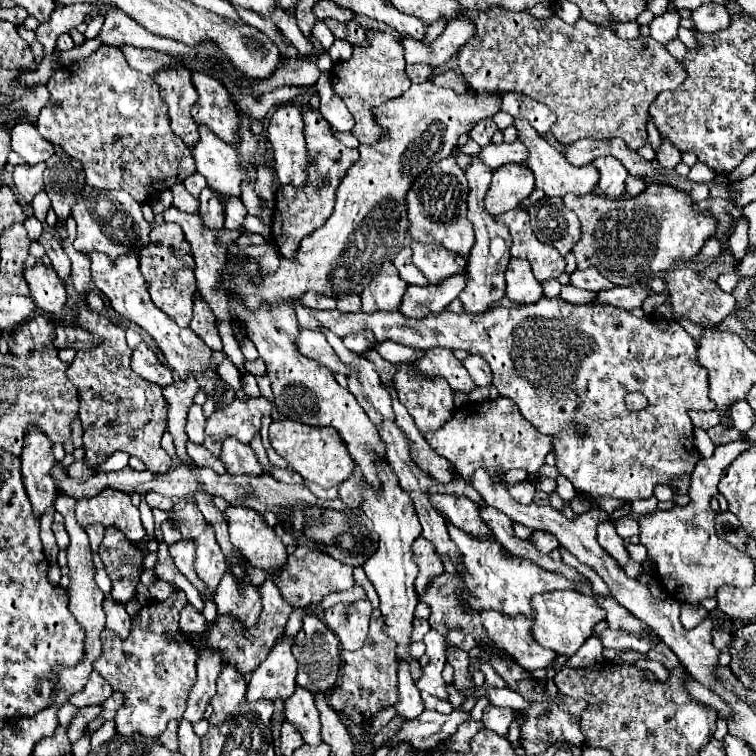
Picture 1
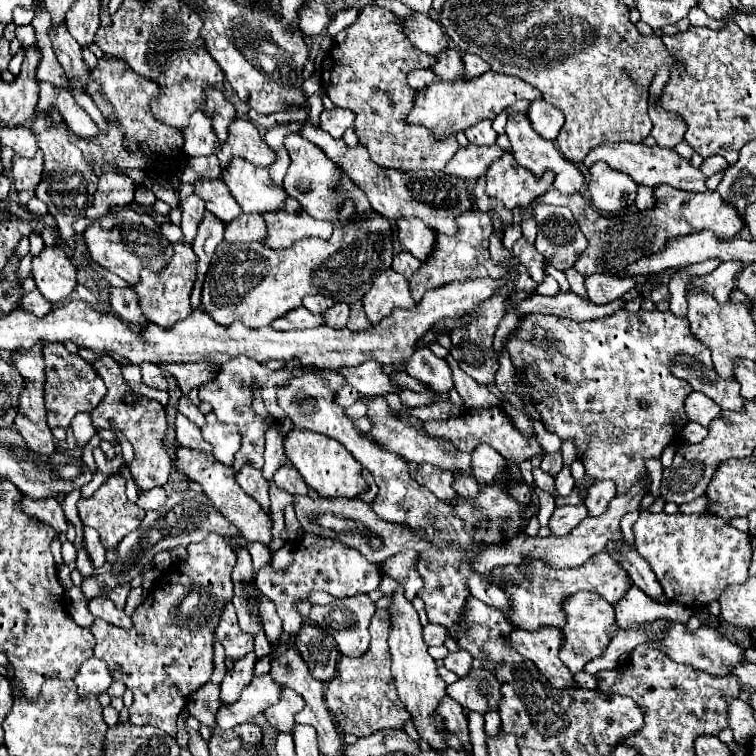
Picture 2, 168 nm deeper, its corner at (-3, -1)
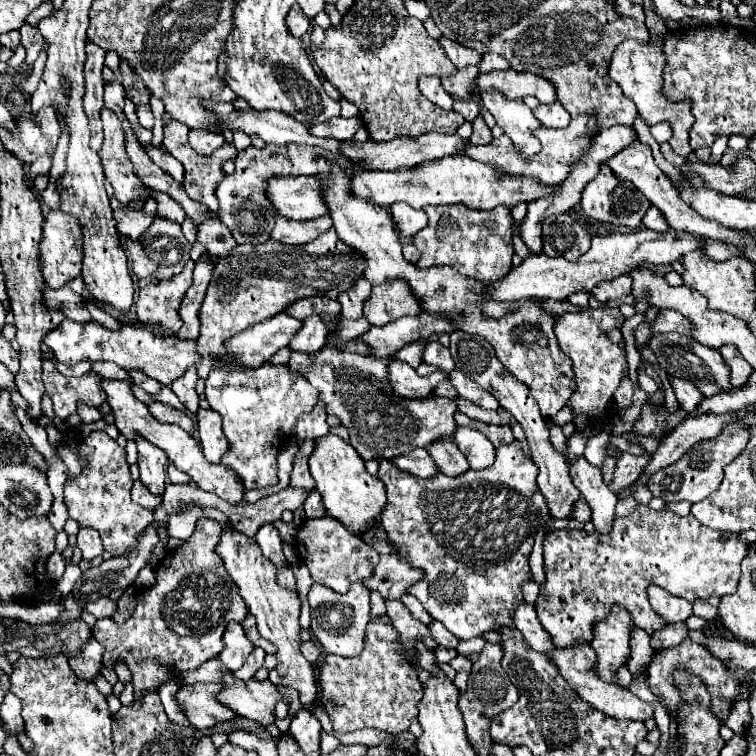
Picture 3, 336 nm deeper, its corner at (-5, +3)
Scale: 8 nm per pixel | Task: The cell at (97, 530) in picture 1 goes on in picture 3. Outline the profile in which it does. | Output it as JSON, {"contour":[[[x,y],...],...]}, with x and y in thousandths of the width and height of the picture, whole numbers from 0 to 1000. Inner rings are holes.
{"contour":[[[110,697],[110,700],[102,705],[102,721],[104,721],[107,731],[110,731],[110,739],[115,739],[115,742],[136,734],[136,718],[134,718],[134,713],[131,713],[131,705],[123,702],[123,700]]]}

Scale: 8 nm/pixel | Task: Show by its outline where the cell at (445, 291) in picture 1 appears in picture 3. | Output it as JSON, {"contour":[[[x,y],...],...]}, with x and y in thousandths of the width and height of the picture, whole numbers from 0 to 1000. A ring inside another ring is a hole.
{"contour":[[[565,271],[562,282],[567,287],[567,298],[546,316],[549,327],[557,332],[557,340],[549,348],[554,356],[594,351],[610,364],[634,372],[655,372],[676,358],[679,287],[673,274],[663,271],[647,279],[623,279],[620,274],[607,271]]]}

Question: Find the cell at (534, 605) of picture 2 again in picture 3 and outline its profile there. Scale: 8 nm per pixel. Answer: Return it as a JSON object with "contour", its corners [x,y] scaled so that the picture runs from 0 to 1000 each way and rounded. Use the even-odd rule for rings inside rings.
{"contour":[[[845,668],[832,684],[813,687],[813,702],[808,702],[808,713],[798,713],[798,708],[776,705],[769,700],[739,700],[726,702],[718,716],[718,737],[721,737],[721,771],[713,779],[713,790],[708,795],[708,806],[718,832],[729,840],[737,856],[755,856],[755,851],[779,851],[784,840],[784,827],[803,813],[811,798],[832,806],[840,827],[864,837],[874,832],[880,824],[866,813],[858,800],[853,779],[866,771],[882,779],[890,787],[903,792],[938,792],[940,787],[954,790],[975,782],[978,771],[978,745],[988,734],[988,721],[978,716],[978,705],[967,702],[946,702],[930,697],[922,687],[893,681],[885,673],[866,676],[861,671]]]}

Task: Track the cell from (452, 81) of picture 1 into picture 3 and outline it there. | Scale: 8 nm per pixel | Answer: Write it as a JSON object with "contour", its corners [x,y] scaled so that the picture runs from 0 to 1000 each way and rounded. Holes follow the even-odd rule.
{"contour":[[[647,70],[636,78],[634,83],[634,94],[636,97],[644,97],[644,94],[652,94],[652,91],[673,91],[673,83],[663,75],[663,73],[655,73],[655,70]]]}

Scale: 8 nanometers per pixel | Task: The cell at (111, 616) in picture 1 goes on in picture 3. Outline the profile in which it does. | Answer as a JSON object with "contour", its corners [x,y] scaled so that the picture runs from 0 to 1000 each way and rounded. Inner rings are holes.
{"contour":[[[134,790],[134,792],[128,792],[128,795],[118,795],[118,798],[112,800],[112,808],[118,808],[120,813],[126,813],[128,819],[134,819],[134,816],[147,816],[147,813],[155,808],[155,798],[147,795],[144,790]]]}

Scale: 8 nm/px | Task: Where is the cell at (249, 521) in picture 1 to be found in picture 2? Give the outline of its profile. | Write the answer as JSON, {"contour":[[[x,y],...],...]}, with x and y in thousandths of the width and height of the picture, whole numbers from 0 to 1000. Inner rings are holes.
{"contour":[[[231,586],[231,618],[234,618],[234,626],[239,626],[242,631],[247,634],[255,634],[255,636],[263,636],[266,644],[269,644],[269,652],[282,663],[282,668],[308,692],[316,697],[319,708],[329,716],[345,716],[351,721],[356,721],[358,716],[358,692],[356,692],[356,684],[348,679],[348,673],[343,671],[343,665],[324,655],[324,649],[319,649],[316,639],[311,636],[311,623],[306,618],[295,618],[292,612],[284,610],[282,602],[269,602],[269,597],[255,597],[255,594],[247,594],[247,591],[239,591],[237,586]]]}

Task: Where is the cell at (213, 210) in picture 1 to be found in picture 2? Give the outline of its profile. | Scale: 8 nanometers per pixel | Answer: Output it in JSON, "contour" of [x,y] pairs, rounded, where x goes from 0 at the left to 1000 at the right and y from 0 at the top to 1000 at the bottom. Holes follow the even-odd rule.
{"contour":[[[271,279],[269,292],[263,295],[261,313],[255,319],[255,332],[261,337],[261,372],[253,385],[255,409],[263,409],[263,403],[266,403],[266,377],[269,377],[271,361],[276,356],[279,340],[284,335],[284,327],[295,319],[295,306],[298,306],[298,295],[290,292],[282,282]]]}

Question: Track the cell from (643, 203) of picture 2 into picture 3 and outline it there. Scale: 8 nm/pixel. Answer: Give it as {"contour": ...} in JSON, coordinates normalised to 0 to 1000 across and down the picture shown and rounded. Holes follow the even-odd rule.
{"contour":[[[861,271],[851,287],[851,298],[864,303],[864,306],[882,306],[885,298],[882,298],[882,290],[877,284],[877,279],[872,279],[866,271]]]}

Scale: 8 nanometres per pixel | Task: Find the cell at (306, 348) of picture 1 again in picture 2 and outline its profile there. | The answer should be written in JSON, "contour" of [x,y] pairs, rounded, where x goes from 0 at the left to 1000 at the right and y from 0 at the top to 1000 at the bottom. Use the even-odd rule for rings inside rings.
{"contour":[[[496,475],[483,478],[475,485],[451,485],[448,491],[459,499],[462,509],[475,520],[485,525],[504,525],[515,520],[528,520],[530,512],[517,504],[512,493],[504,488],[507,483],[499,480]]]}

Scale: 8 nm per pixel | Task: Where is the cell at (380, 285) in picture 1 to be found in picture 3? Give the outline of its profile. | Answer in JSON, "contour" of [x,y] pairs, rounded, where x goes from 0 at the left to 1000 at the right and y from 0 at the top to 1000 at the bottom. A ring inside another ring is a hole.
{"contour":[[[520,369],[507,377],[493,377],[488,396],[483,398],[483,419],[491,430],[509,430],[533,417],[549,417],[557,411],[552,393],[544,390],[541,374]]]}

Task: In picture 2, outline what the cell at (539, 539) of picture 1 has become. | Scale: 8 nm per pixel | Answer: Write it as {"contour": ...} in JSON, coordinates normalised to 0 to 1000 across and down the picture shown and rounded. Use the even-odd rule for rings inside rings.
{"contour":[[[745,668],[745,671],[734,671],[734,679],[726,687],[729,705],[737,708],[737,710],[753,708],[774,684],[776,684],[776,671],[774,668]]]}

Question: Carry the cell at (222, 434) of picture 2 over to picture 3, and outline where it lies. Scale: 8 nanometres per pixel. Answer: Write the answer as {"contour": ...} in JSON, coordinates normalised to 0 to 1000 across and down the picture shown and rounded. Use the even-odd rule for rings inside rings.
{"contour":[[[266,541],[261,546],[263,554],[263,575],[266,575],[266,591],[276,612],[290,612],[292,604],[300,599],[303,586],[292,567],[292,554],[287,544],[282,541]]]}

